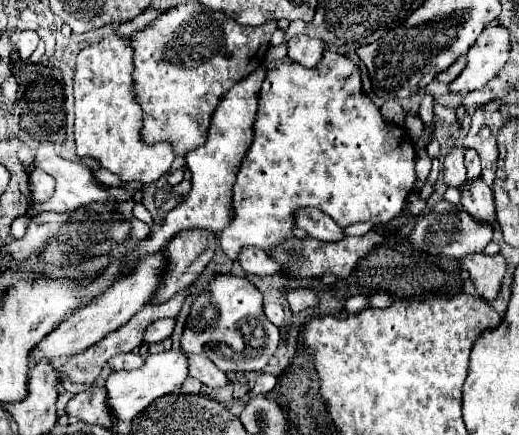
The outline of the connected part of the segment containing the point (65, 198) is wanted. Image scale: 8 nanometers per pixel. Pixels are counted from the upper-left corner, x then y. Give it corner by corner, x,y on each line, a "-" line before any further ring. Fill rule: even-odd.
44,146
38,148
34,164
54,176
56,190
54,190
52,198
48,198
48,202
32,202
32,206
28,208
26,216
36,216
36,214
42,214
42,212
72,212
78,206
86,206
90,202
110,202
112,200
110,194
106,192
106,188
102,188
94,180
92,172
88,168
84,168
82,164
76,164
76,162
68,162
68,160
56,156
54,152
44,152

